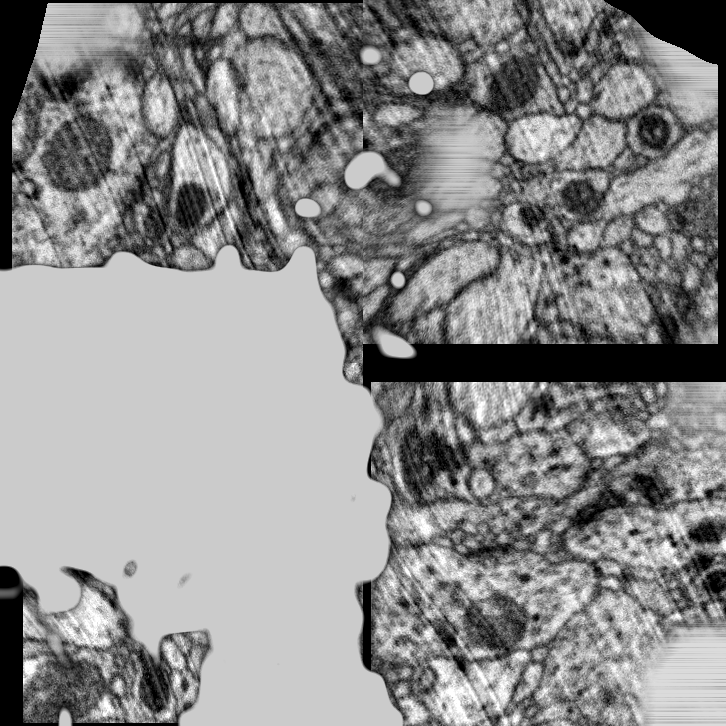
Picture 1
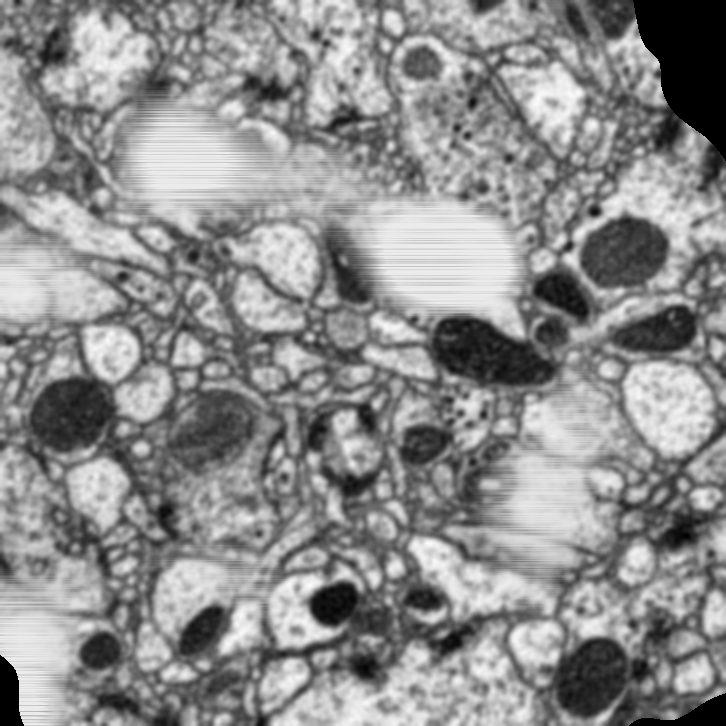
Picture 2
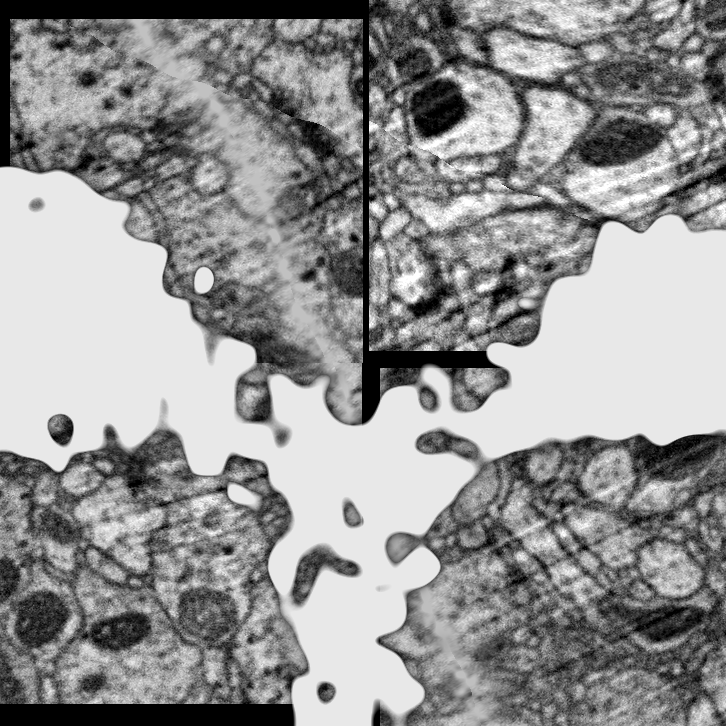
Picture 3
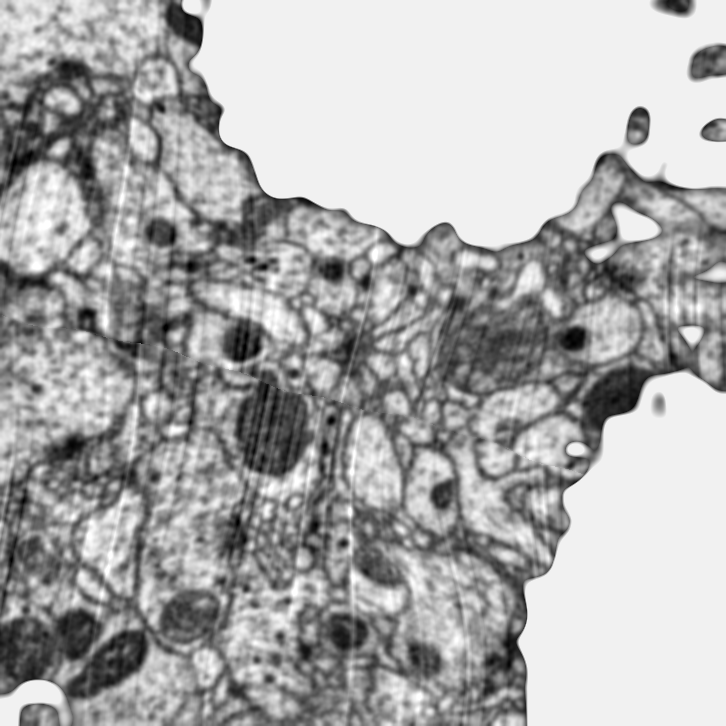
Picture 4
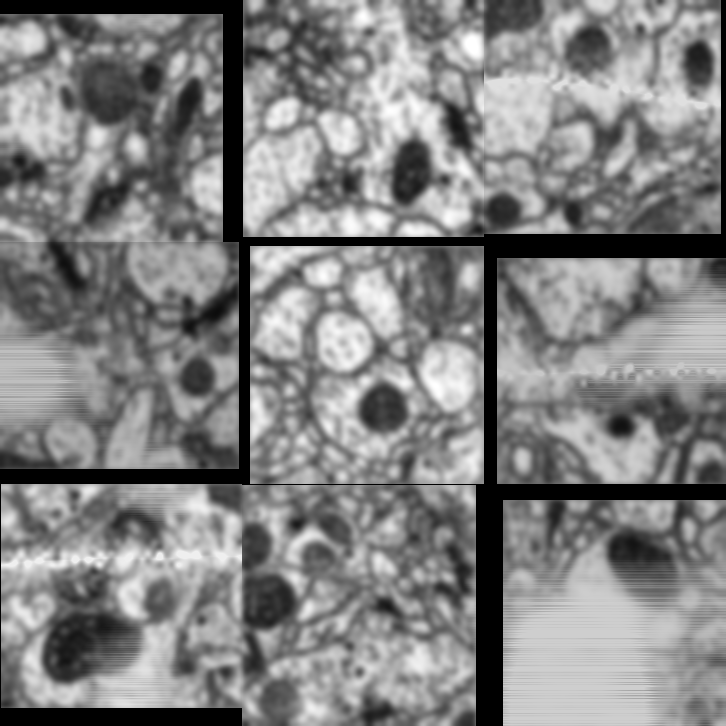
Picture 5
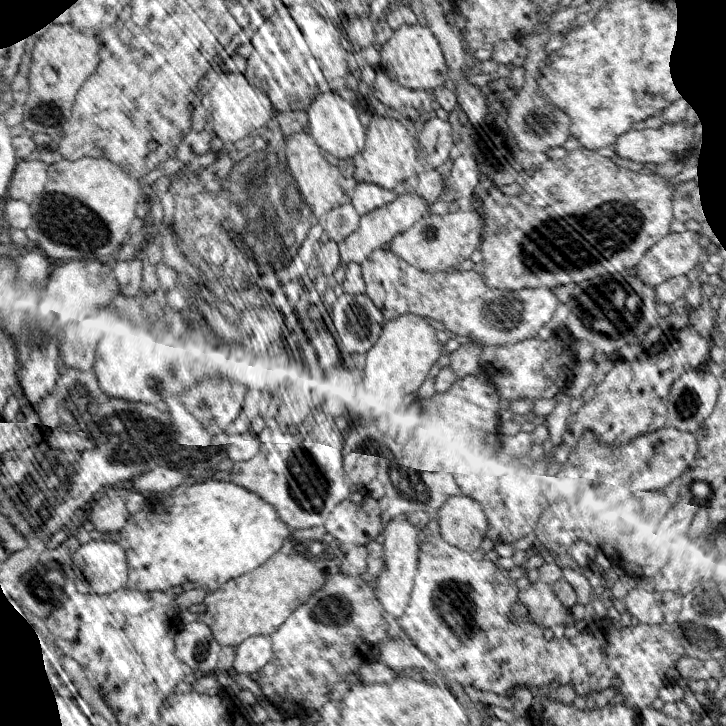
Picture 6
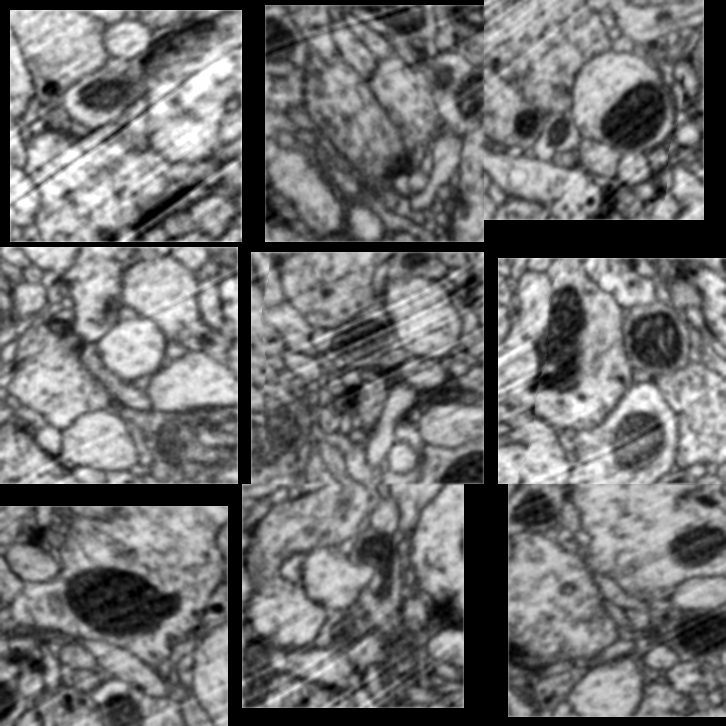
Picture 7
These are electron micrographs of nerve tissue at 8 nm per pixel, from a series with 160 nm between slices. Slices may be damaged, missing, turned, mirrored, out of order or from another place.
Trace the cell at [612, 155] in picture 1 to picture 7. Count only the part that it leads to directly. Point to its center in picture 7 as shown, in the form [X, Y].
[163, 291]

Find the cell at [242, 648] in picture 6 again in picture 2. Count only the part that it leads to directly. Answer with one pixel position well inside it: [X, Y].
[606, 483]

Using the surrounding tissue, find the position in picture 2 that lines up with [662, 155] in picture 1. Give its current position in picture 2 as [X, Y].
[31, 229]

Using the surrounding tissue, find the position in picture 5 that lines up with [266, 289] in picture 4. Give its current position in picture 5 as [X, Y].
[624, 3]

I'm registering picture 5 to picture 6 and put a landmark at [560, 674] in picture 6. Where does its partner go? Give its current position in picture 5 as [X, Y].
[5, 266]

